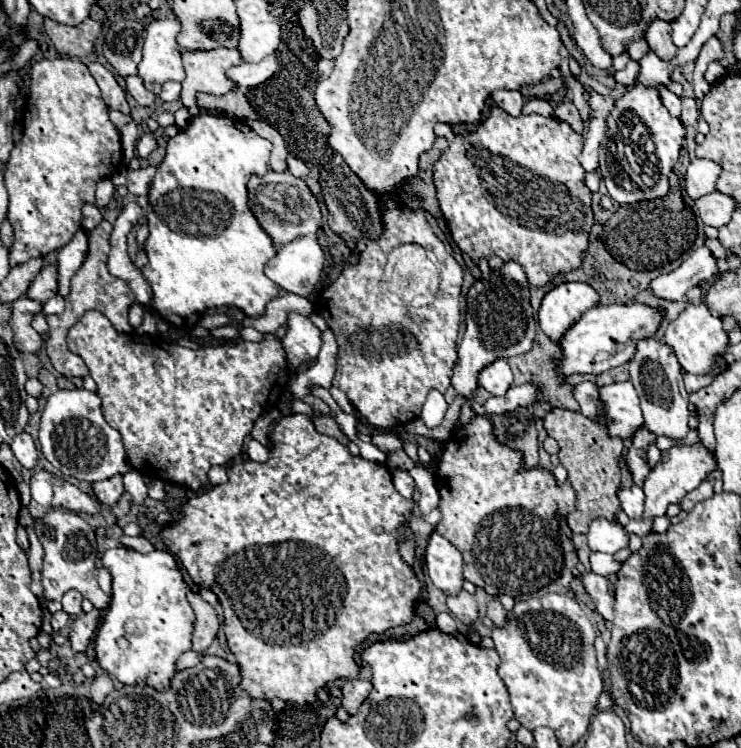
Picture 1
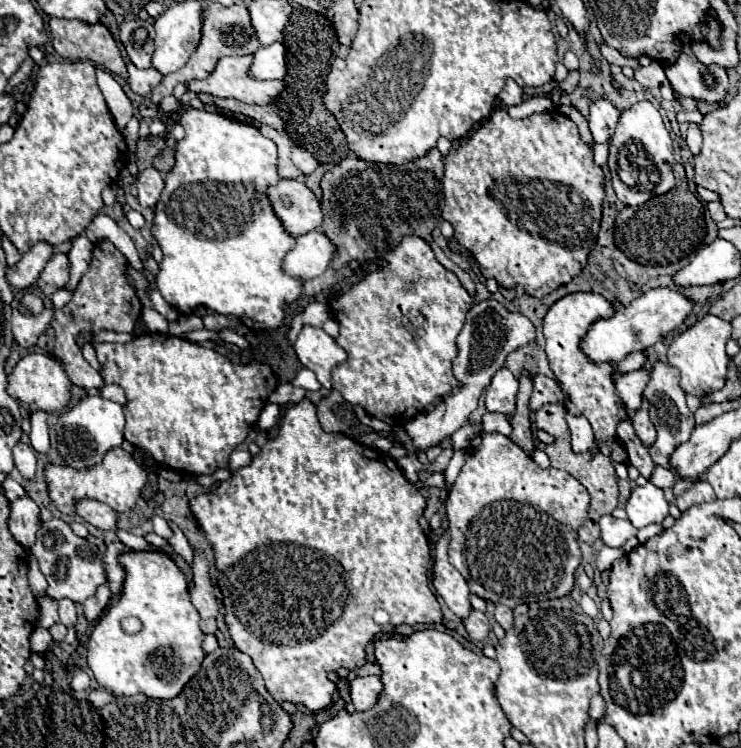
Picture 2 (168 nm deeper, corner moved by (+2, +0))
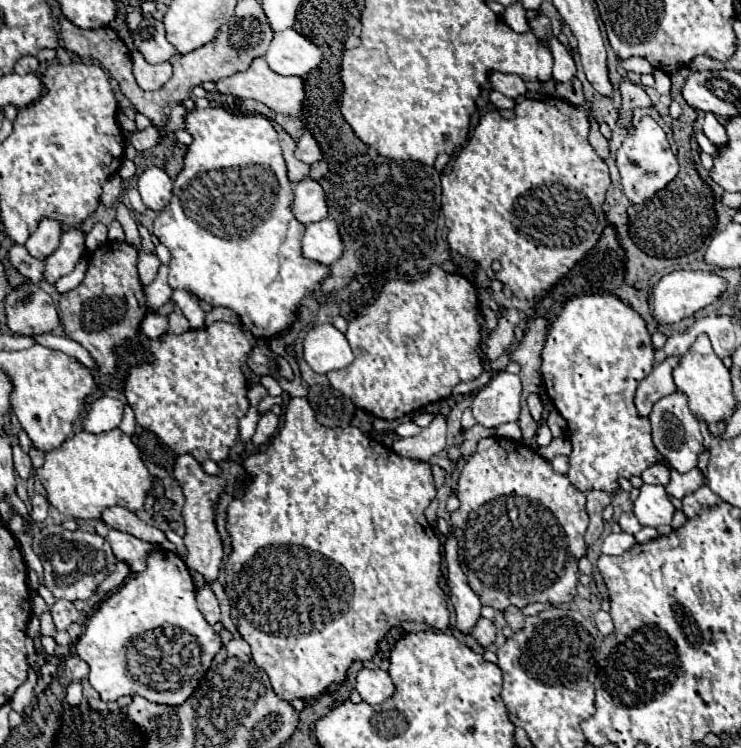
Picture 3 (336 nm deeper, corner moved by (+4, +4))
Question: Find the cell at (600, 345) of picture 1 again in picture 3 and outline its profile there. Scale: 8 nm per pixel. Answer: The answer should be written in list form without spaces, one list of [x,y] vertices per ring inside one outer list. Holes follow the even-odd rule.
[[[679,270],[679,272],[671,272],[667,276],[663,276],[653,290],[653,296],[649,300],[651,306],[651,316],[657,324],[675,324],[681,322],[689,316],[693,316],[697,310],[709,306],[711,302],[715,302],[721,292],[725,290],[725,280],[717,274],[705,274],[705,272],[687,272],[687,270]]]

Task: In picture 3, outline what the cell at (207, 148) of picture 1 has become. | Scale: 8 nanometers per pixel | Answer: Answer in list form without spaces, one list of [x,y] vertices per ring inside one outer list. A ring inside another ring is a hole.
[[[209,106],[209,108],[191,110],[187,114],[187,118],[185,118],[185,130],[193,136],[193,142],[187,146],[183,168],[177,174],[177,178],[173,180],[173,198],[171,198],[171,202],[157,214],[157,218],[153,222],[153,234],[171,252],[169,286],[173,290],[177,290],[177,288],[187,290],[187,292],[195,294],[199,300],[205,300],[211,306],[223,306],[223,308],[233,310],[241,318],[241,324],[255,338],[271,338],[271,336],[279,334],[283,328],[291,326],[303,296],[311,294],[313,288],[329,274],[327,266],[321,266],[319,262],[313,262],[313,260],[305,260],[301,256],[301,234],[303,234],[305,226],[301,222],[297,222],[297,218],[293,218],[293,214],[289,210],[289,198],[293,198],[291,196],[291,182],[287,178],[287,168],[285,168],[285,160],[281,156],[281,146],[279,146],[279,140],[277,140],[277,132],[273,130],[271,122],[265,116],[259,116],[259,114],[233,114],[223,106]]]

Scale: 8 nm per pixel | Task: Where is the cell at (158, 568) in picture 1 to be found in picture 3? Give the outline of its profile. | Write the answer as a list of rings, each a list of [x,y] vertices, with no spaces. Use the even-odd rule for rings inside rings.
[[[161,548],[151,552],[145,564],[147,568],[143,572],[129,578],[101,602],[75,648],[89,664],[89,682],[101,700],[111,702],[125,694],[139,694],[157,704],[177,706],[193,694],[197,682],[205,676],[213,656],[221,648],[221,638],[199,612],[193,578],[177,554]],[[171,632],[187,632],[187,644],[169,636]],[[133,646],[139,650],[131,650]],[[131,654],[137,654],[137,668],[129,666]]]

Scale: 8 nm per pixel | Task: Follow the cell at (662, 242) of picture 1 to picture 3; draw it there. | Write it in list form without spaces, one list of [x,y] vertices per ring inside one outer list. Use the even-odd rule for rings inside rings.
[[[681,68],[671,74],[671,96],[675,102],[681,104],[683,112],[677,120],[673,120],[673,140],[677,144],[677,160],[679,160],[679,174],[675,176],[673,182],[669,182],[667,188],[657,192],[653,198],[649,198],[643,204],[633,204],[627,208],[629,214],[629,236],[633,242],[649,256],[657,258],[679,258],[687,256],[695,250],[699,250],[705,240],[711,236],[715,230],[715,210],[713,210],[713,192],[709,186],[705,186],[695,172],[695,164],[691,160],[691,132],[693,132],[693,120],[695,120],[695,110],[683,100],[681,88],[689,76],[687,68]]]

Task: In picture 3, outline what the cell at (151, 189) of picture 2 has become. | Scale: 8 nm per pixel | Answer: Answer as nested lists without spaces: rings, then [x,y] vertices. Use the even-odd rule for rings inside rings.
[[[149,166],[137,180],[137,190],[143,198],[143,204],[151,210],[163,210],[169,204],[171,188],[173,180],[157,166]]]

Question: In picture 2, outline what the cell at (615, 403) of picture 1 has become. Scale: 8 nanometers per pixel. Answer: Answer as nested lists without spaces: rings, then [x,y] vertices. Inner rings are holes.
[[[643,366],[643,368],[635,370],[635,372],[623,374],[615,382],[615,390],[621,396],[621,400],[625,402],[625,406],[627,406],[629,412],[639,410],[641,396],[643,396],[643,386],[647,386],[649,378],[651,378],[651,368],[649,366]]]

